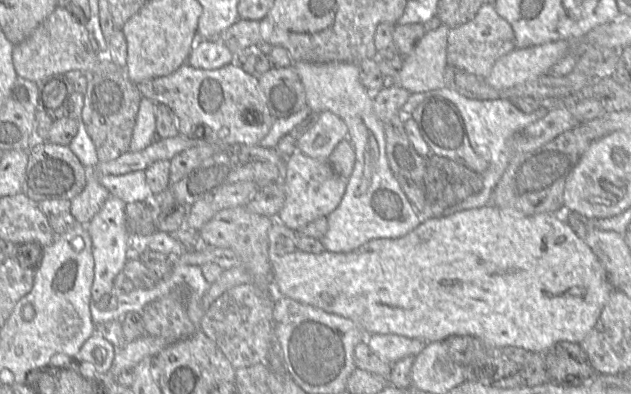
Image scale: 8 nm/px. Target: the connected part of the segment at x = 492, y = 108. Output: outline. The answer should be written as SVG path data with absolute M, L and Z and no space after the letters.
M444 87L426 92L411 93L408 101L401 109L401 114L403 114L404 117L411 116L413 111L422 101L434 96L443 97L451 101L457 107L462 117L463 124L470 141L469 143L474 151L488 163L487 169L482 173L483 189L478 194L468 197L454 206L446 208L442 217L463 210L481 208L492 203L493 190L514 155L512 149L513 136L528 125L543 118L547 114L548 110L566 108L563 98L546 98L540 100L542 107L532 113L524 113L508 99L476 100L465 97L453 89Z

